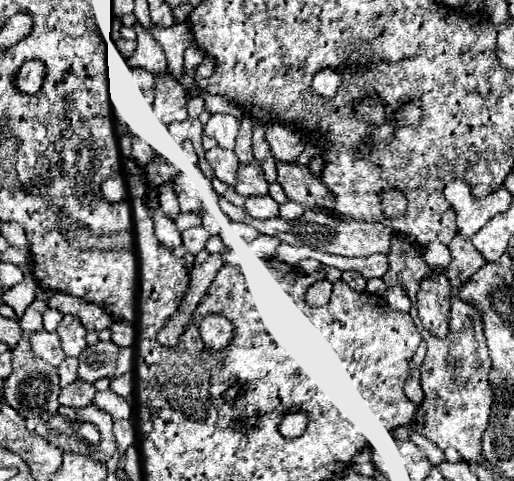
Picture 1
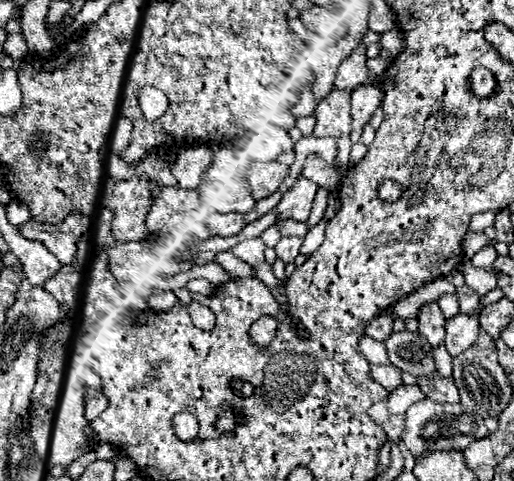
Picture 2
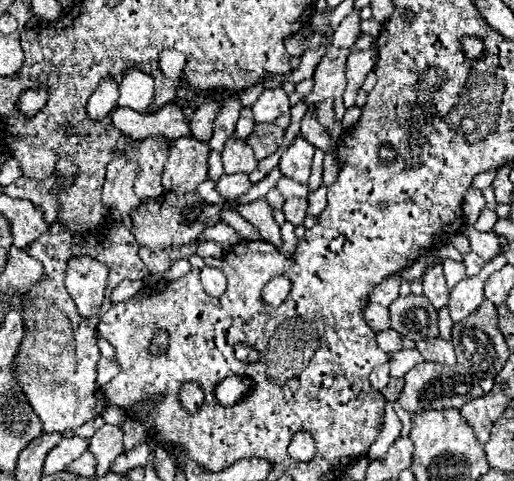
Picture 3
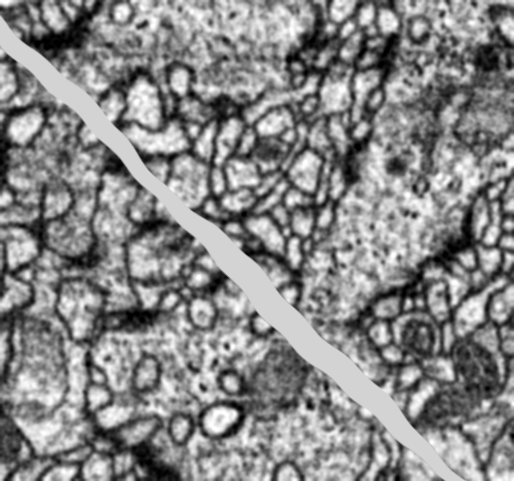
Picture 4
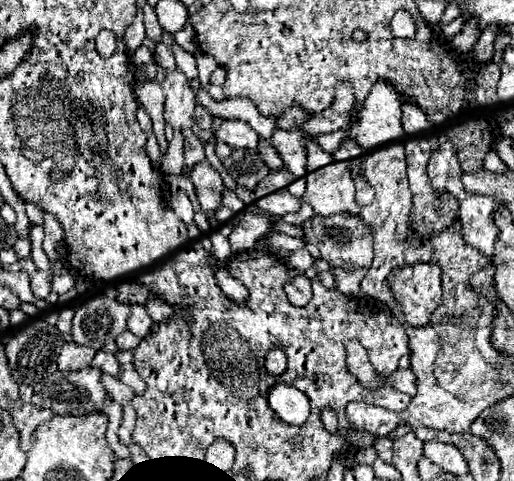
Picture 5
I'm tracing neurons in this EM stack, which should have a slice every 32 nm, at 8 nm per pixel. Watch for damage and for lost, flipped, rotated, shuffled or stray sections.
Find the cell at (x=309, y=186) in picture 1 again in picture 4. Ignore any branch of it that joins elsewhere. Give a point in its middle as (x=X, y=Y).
(x=189, y=186)

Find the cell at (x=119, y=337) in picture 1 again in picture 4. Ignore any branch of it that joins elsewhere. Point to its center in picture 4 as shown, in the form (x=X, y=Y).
(x=391, y=307)

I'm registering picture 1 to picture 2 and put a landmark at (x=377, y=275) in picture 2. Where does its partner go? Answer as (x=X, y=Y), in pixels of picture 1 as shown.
(x=126, y=278)

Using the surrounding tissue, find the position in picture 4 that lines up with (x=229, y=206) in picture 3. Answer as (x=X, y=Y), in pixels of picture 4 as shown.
(x=234, y=220)

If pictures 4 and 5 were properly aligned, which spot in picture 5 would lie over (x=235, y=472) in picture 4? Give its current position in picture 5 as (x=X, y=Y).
(x=274, y=457)

